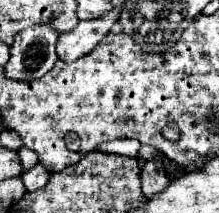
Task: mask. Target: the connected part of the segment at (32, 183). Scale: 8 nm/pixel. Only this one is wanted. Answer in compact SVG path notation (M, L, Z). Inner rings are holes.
M35 164L35 166L33 166L31 170L27 170L21 178L23 178L27 190L33 192L33 190L37 190L37 188L43 188L43 186L47 184L49 176L51 176L51 174L49 174L49 170L45 170L45 166Z

